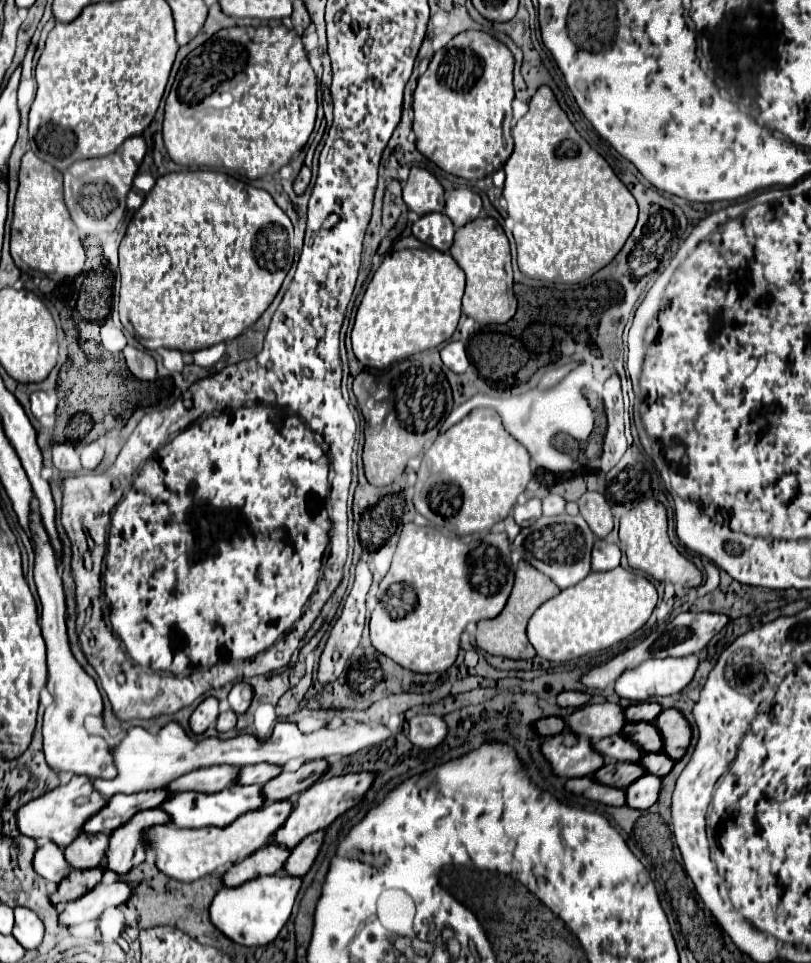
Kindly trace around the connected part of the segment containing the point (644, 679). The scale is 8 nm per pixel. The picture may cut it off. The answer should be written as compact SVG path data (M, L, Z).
M697 655L649 659L633 671L625 671L615 683L615 693L631 701L647 701L655 695L673 695L689 685L697 663Z

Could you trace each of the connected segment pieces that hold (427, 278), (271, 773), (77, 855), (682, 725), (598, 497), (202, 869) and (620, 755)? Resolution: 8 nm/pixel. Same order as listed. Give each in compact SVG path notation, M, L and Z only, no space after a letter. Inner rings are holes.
M417 237L399 239L373 273L357 309L351 331L355 357L365 367L385 369L405 357L435 349L457 329L465 285L465 273L449 253L437 251Z
M247 765L241 769L237 783L239 785L265 785L273 777L277 777L283 771L281 765Z
M81 833L77 841L65 847L65 859L73 869L93 869L105 865L105 849L109 847L109 835L105 833Z
M667 709L659 713L655 725L657 729L661 729L661 737L665 741L663 753L669 759L679 761L691 741L691 727L685 717L677 709Z
M589 491L589 493L581 495L579 509L581 509L583 519L587 521L587 525L591 527L591 531L597 537L605 539L611 533L613 515L611 515L611 509L609 509L609 505L607 505L607 501L605 501L605 497L601 493Z
M267 801L265 809L245 813L239 819L235 819L231 825L221 829L219 827L181 829L171 823L171 825L151 827L145 833L145 837L149 841L149 849L155 851L155 863L163 873L177 881L191 883L211 875L213 871L227 869L229 865L243 861L245 857L265 847L273 839L273 833L285 823L285 817L289 817L289 809L293 809L291 801Z
M615 735L615 741L613 737L605 737L593 743L593 749L601 753L605 759L615 759L621 763L637 763L641 759L641 751L635 749L635 745L621 735Z

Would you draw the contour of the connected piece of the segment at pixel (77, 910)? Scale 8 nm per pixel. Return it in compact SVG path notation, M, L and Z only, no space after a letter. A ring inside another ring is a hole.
M115 881L111 885L99 883L93 887L85 897L79 897L77 901L69 901L65 907L61 907L59 923L61 925L79 925L83 921L91 921L99 917L107 907L117 907L125 903L133 895L133 885L129 881Z

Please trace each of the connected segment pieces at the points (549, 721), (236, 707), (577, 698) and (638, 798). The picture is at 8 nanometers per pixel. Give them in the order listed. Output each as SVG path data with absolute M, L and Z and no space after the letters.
M545 717L545 719L535 721L535 725L533 725L535 733L537 733L537 735L541 735L541 737L557 735L557 733L561 733L561 731L563 731L563 727L565 727L565 721L563 721L561 717Z
M239 681L233 685L233 689L229 693L229 705L237 715L245 713L249 709L251 699L253 699L253 687L251 685L247 685L245 681Z
M563 691L557 695L557 705L559 707L581 707L587 703L587 699L589 695L581 691Z
M645 775L633 781L633 785L625 787L625 801L633 809L649 809L659 795L661 781L655 775Z

